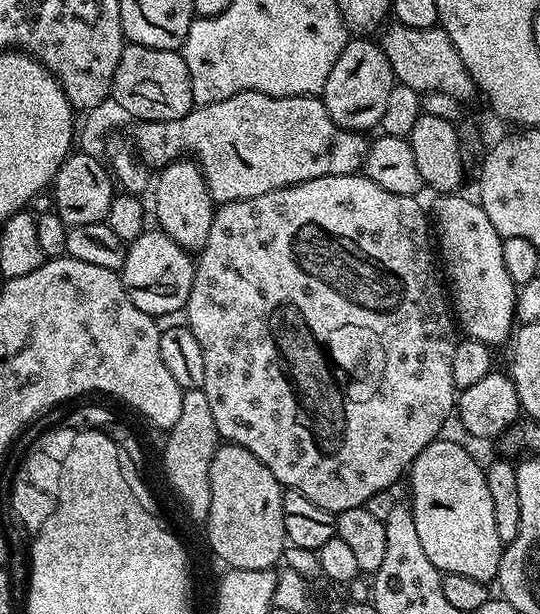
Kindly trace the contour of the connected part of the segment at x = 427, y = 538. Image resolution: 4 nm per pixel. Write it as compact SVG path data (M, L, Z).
M437 439L412 460L406 474L412 492L414 531L441 574L466 575L485 583L497 580L502 542L494 527L494 502L486 487L485 466L479 465L456 441Z

